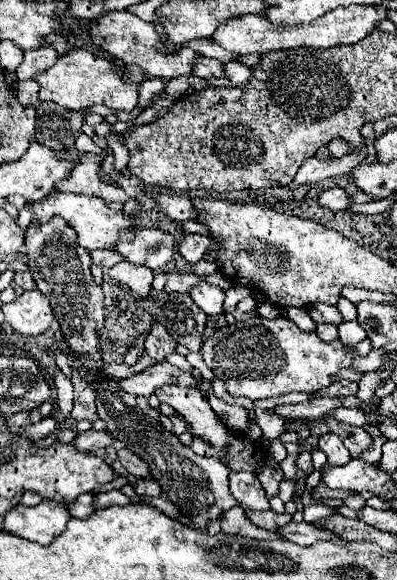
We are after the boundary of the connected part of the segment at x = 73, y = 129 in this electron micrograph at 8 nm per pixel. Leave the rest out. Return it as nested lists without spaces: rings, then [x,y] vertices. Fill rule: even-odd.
[[[39,102],[37,106],[37,136],[39,144],[53,150],[73,148],[75,138],[81,134],[83,114],[69,112],[53,102]]]

